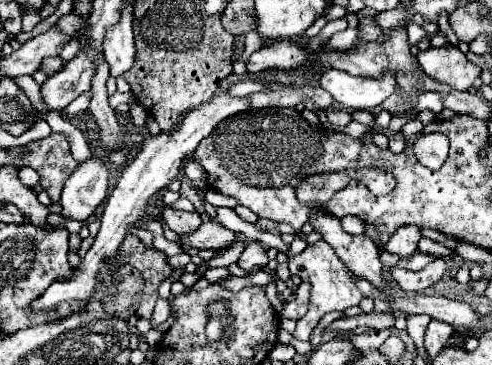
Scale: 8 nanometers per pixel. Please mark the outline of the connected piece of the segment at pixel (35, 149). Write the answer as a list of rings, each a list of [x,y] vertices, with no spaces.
[[[51,134],[49,138],[23,146],[23,154],[25,164],[39,172],[41,186],[49,194],[51,202],[59,204],[65,180],[79,166],[79,162],[71,156],[69,140],[63,134]]]

